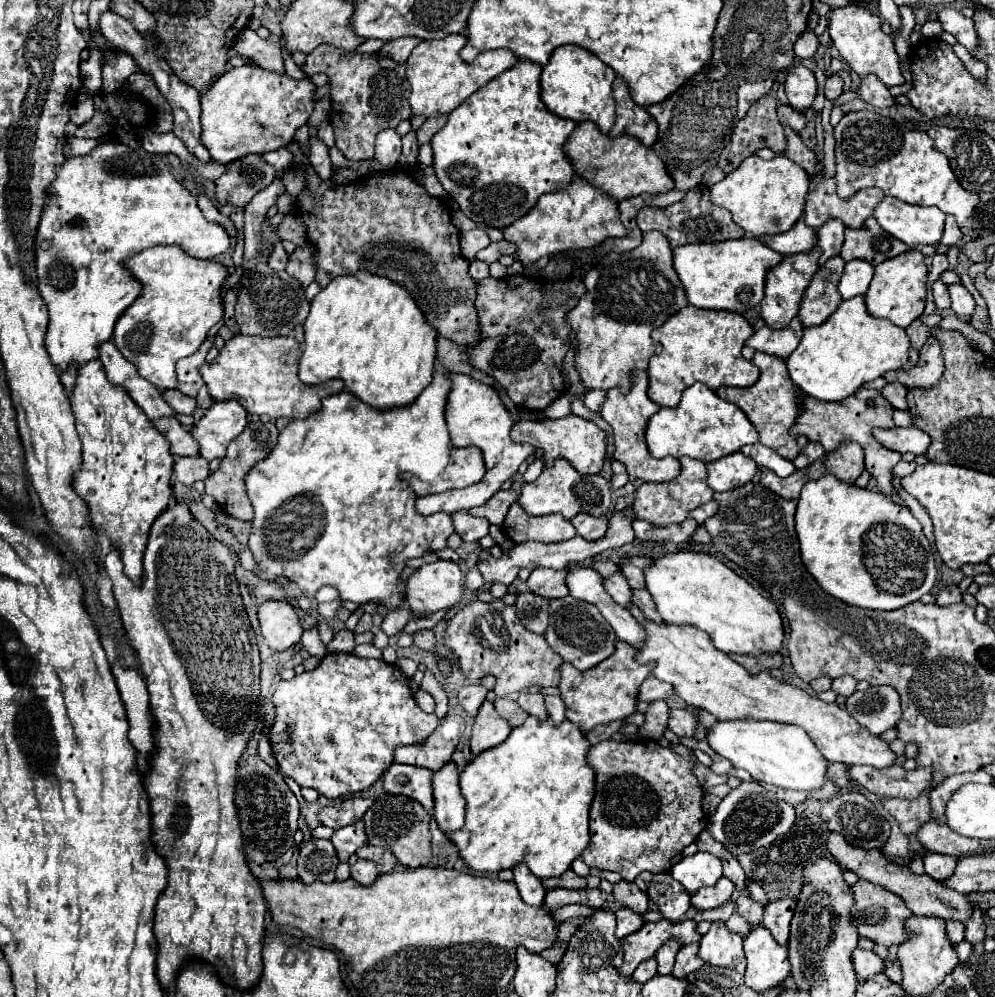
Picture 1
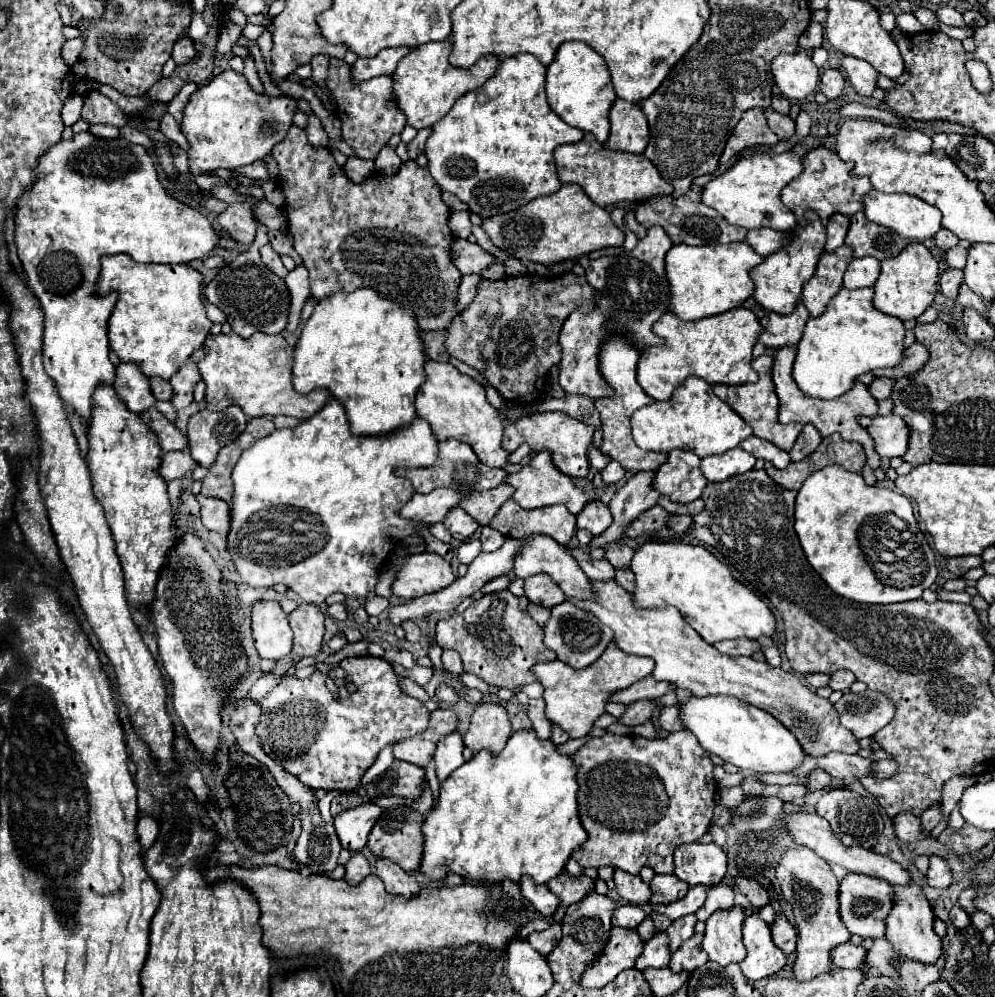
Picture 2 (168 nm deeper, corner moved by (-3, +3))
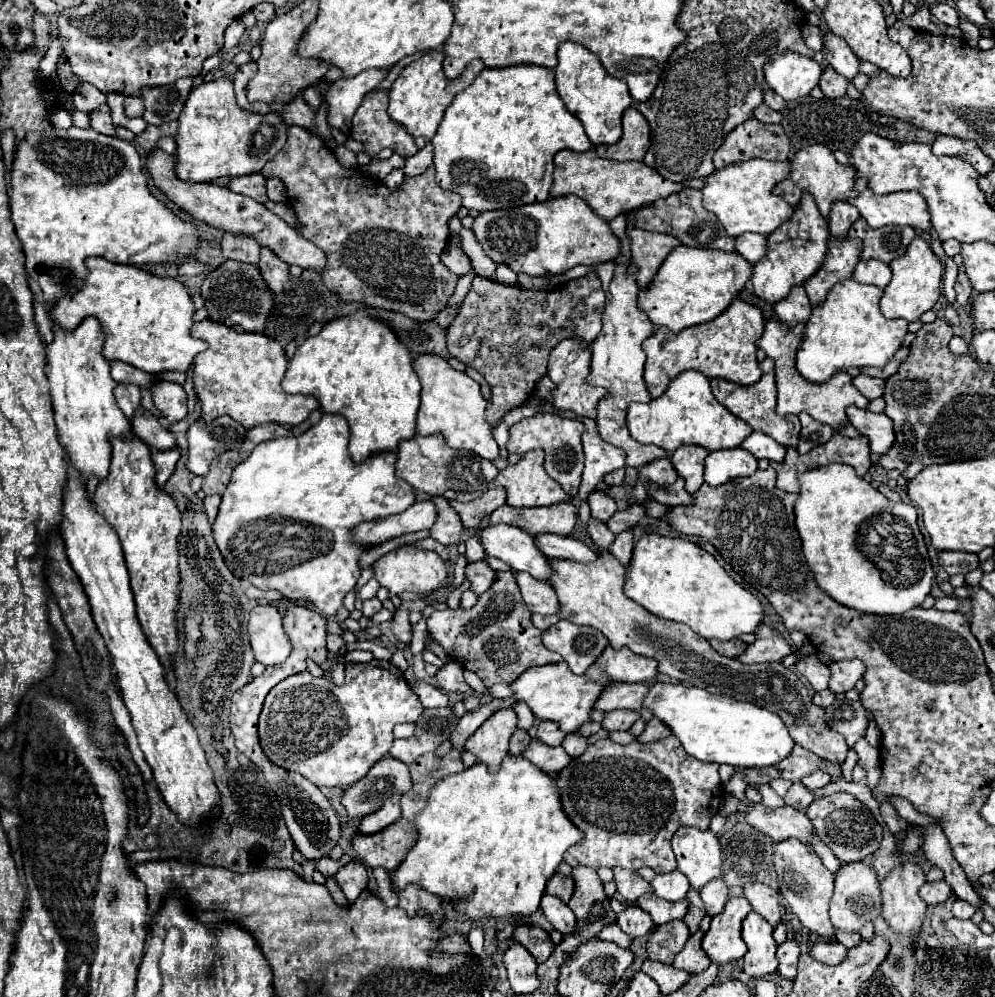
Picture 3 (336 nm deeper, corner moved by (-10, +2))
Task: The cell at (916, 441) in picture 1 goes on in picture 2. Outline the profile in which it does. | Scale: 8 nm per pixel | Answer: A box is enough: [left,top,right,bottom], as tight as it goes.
[857,415,909,457]

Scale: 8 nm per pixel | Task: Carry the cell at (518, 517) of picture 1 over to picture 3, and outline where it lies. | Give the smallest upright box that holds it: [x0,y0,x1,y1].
[490,502,576,536]

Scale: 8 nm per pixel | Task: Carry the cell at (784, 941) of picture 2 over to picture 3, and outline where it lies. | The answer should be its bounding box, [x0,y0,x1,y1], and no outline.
[776,940,800,980]

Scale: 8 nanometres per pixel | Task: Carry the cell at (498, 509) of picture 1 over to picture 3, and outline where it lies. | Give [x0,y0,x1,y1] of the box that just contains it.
[452,488,506,528]

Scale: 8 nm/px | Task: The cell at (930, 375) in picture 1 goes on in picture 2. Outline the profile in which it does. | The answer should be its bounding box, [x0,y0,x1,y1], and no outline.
[871,343,927,379]

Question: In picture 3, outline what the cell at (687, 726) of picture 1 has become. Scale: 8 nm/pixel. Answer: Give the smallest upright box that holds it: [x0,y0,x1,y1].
[638,718,670,742]

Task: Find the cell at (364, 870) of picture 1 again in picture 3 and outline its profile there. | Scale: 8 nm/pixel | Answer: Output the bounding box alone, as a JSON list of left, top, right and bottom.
[334,862,368,902]

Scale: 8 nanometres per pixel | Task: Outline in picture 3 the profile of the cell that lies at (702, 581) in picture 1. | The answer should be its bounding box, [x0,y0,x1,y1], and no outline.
[624,534,764,640]

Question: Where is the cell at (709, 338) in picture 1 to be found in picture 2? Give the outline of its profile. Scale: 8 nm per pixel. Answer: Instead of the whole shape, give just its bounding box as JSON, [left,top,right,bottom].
[637,307,763,401]

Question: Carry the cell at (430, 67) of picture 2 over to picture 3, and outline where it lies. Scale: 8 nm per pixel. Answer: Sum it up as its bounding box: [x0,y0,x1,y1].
[388,50,486,138]

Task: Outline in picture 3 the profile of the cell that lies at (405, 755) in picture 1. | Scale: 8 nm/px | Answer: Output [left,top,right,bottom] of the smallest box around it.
[390,706,458,764]

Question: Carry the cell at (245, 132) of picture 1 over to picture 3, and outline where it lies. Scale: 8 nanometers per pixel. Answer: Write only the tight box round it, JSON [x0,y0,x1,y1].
[178,78,288,182]

